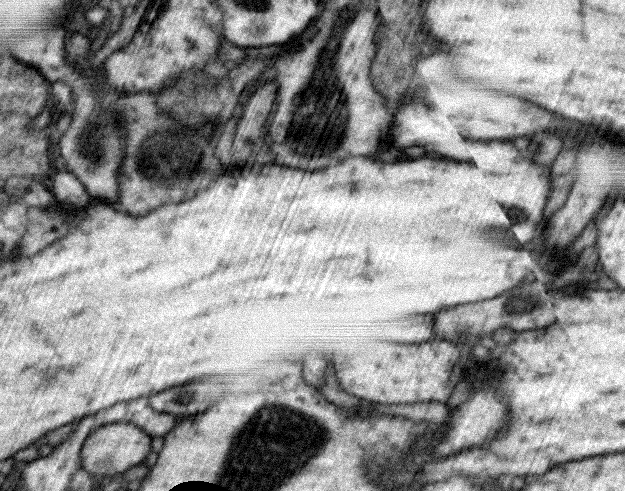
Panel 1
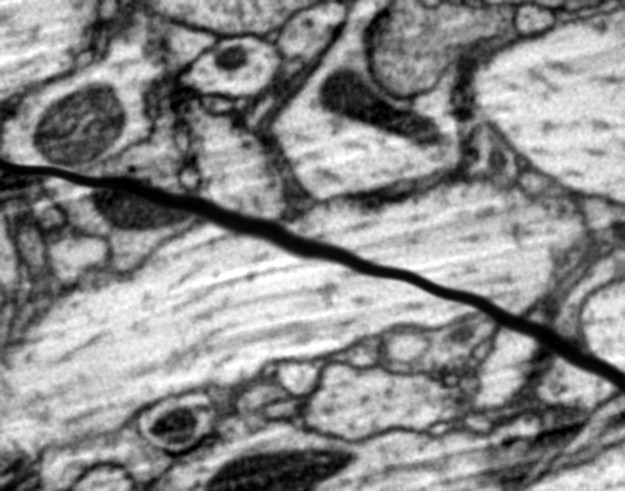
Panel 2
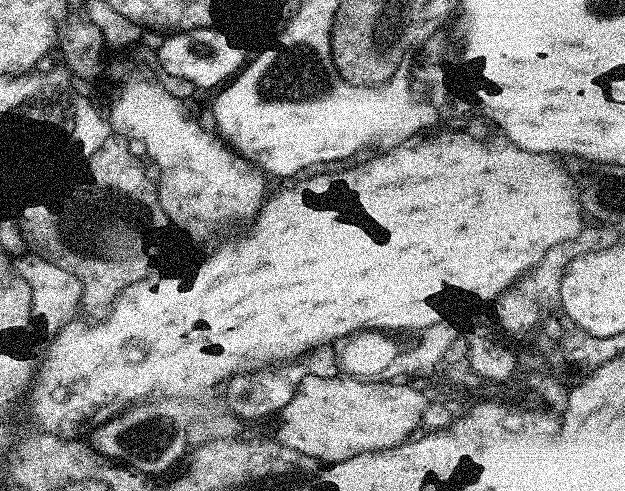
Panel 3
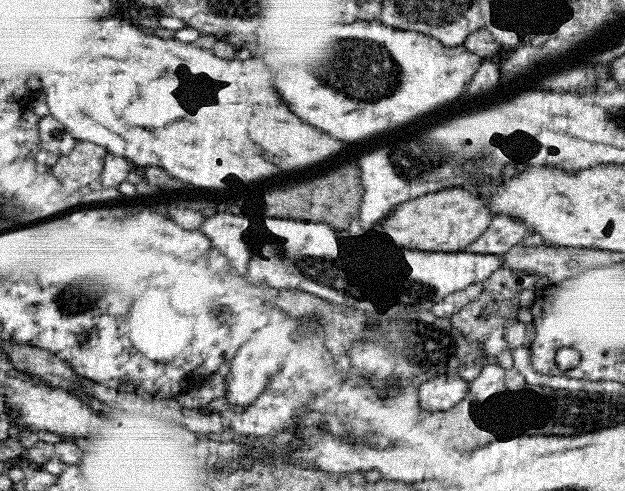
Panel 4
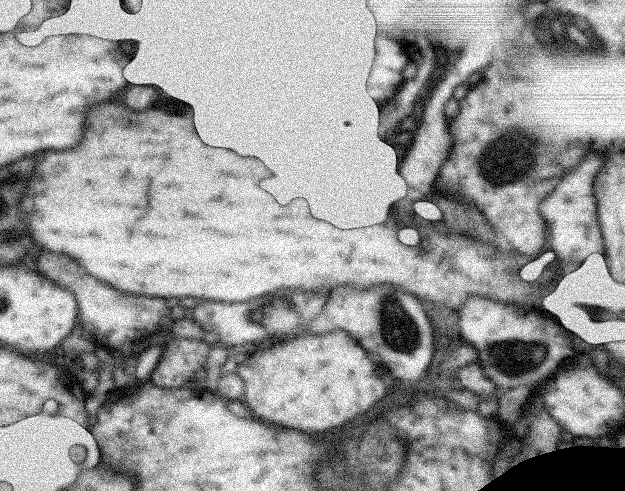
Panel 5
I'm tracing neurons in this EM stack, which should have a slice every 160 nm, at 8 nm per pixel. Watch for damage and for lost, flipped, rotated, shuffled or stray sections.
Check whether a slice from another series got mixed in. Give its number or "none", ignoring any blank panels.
4

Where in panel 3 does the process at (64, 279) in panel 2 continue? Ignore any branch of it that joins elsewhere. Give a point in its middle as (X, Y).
(57, 294)

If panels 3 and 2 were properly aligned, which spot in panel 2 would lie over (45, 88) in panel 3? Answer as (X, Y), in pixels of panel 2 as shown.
(91, 84)

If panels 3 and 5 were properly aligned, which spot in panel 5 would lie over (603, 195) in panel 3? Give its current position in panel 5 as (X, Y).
(23, 205)

